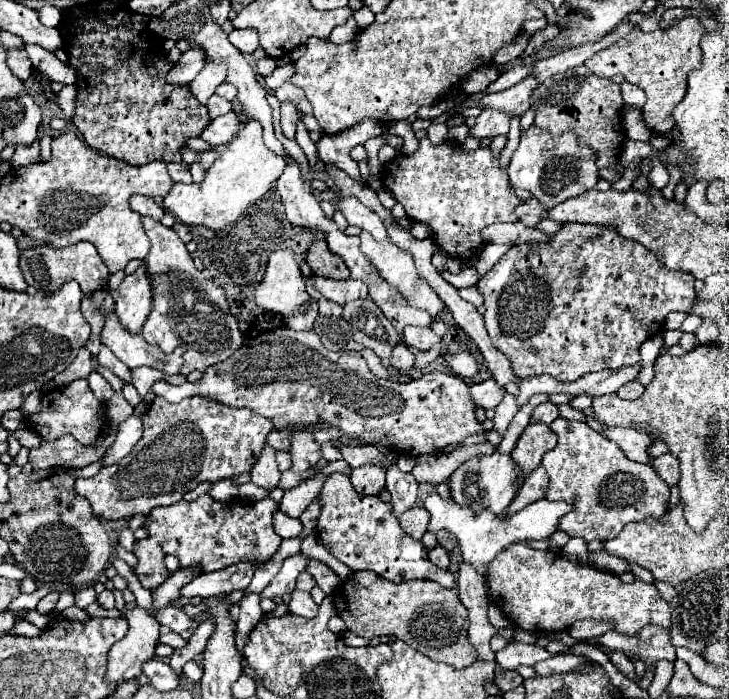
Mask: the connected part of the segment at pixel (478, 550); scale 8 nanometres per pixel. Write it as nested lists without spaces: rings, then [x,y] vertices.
[[[434,491],[434,493],[426,495],[424,509],[428,509],[432,515],[432,519],[428,523],[428,531],[430,533],[438,533],[440,529],[450,531],[460,543],[464,561],[472,563],[474,569],[480,569],[484,575],[484,565],[488,565],[488,561],[492,561],[492,557],[496,553],[500,553],[502,549],[506,549],[508,545],[512,545],[516,541],[542,541],[542,539],[548,539],[552,533],[556,533],[560,517],[570,513],[572,505],[540,499],[540,501],[526,505],[524,509],[520,509],[516,513],[504,511],[498,515],[498,513],[492,513],[490,509],[482,509],[482,513],[474,515],[474,511],[470,507],[460,507],[456,501],[444,499]]]

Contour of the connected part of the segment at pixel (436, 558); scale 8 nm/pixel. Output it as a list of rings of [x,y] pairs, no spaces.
[[[436,545],[434,549],[430,549],[428,551],[428,557],[430,557],[430,561],[434,563],[434,565],[440,565],[442,569],[448,569],[448,553],[444,551],[444,547],[440,547],[440,545]]]

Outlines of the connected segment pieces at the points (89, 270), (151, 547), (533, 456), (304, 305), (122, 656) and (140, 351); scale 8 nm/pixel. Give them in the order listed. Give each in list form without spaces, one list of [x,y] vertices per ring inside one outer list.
[[[86,241],[76,243],[72,247],[64,247],[64,249],[56,249],[56,247],[50,247],[50,245],[24,249],[24,251],[20,251],[20,269],[22,269],[26,283],[36,287],[38,291],[44,291],[44,293],[52,293],[64,281],[74,279],[74,281],[80,283],[82,293],[90,295],[92,291],[106,289],[106,281],[108,281],[108,269],[106,269],[104,261],[96,253],[96,249]]]
[[[146,537],[146,539],[136,541],[132,551],[138,557],[138,565],[132,571],[138,577],[140,585],[144,585],[144,589],[152,591],[168,579],[170,571],[164,567],[166,555],[154,537]]]
[[[530,423],[530,425],[524,429],[524,433],[520,435],[520,439],[518,439],[518,443],[516,443],[514,451],[512,451],[512,457],[514,457],[516,465],[518,465],[518,467],[520,467],[520,471],[522,471],[522,479],[520,479],[520,483],[524,481],[524,477],[528,477],[528,475],[530,475],[530,471],[532,471],[532,469],[536,469],[536,467],[542,463],[544,453],[548,453],[554,445],[556,445],[556,433],[552,433],[552,429],[550,429],[548,425]]]
[[[282,247],[282,249],[276,249],[270,253],[264,281],[256,287],[254,297],[256,297],[258,307],[272,311],[272,313],[280,313],[284,319],[284,325],[290,329],[296,329],[296,331],[310,331],[312,323],[318,317],[318,305],[306,293],[306,285],[304,285],[300,267],[298,267],[298,263],[294,259],[294,251],[290,247]]]
[[[134,607],[134,609],[128,609],[126,611],[126,619],[128,619],[128,633],[126,637],[116,643],[110,653],[108,653],[108,681],[126,681],[126,679],[134,679],[134,677],[140,677],[142,675],[142,665],[150,659],[156,657],[154,649],[158,645],[158,635],[160,635],[160,623],[156,621],[156,617],[152,615],[152,611],[148,609],[142,609],[142,607]]]
[[[106,313],[102,337],[104,337],[102,343],[130,369],[148,365],[170,375],[180,373],[180,349],[164,357],[158,345],[150,345],[144,341],[142,335],[134,335],[128,329],[124,329],[116,313]]]

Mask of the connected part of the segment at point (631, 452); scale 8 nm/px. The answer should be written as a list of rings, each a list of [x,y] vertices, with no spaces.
[[[610,427],[602,433],[610,441],[616,441],[618,447],[626,453],[628,459],[632,459],[636,463],[642,463],[642,465],[652,465],[652,457],[648,455],[648,449],[654,443],[654,439],[648,433],[628,429],[628,427]]]

